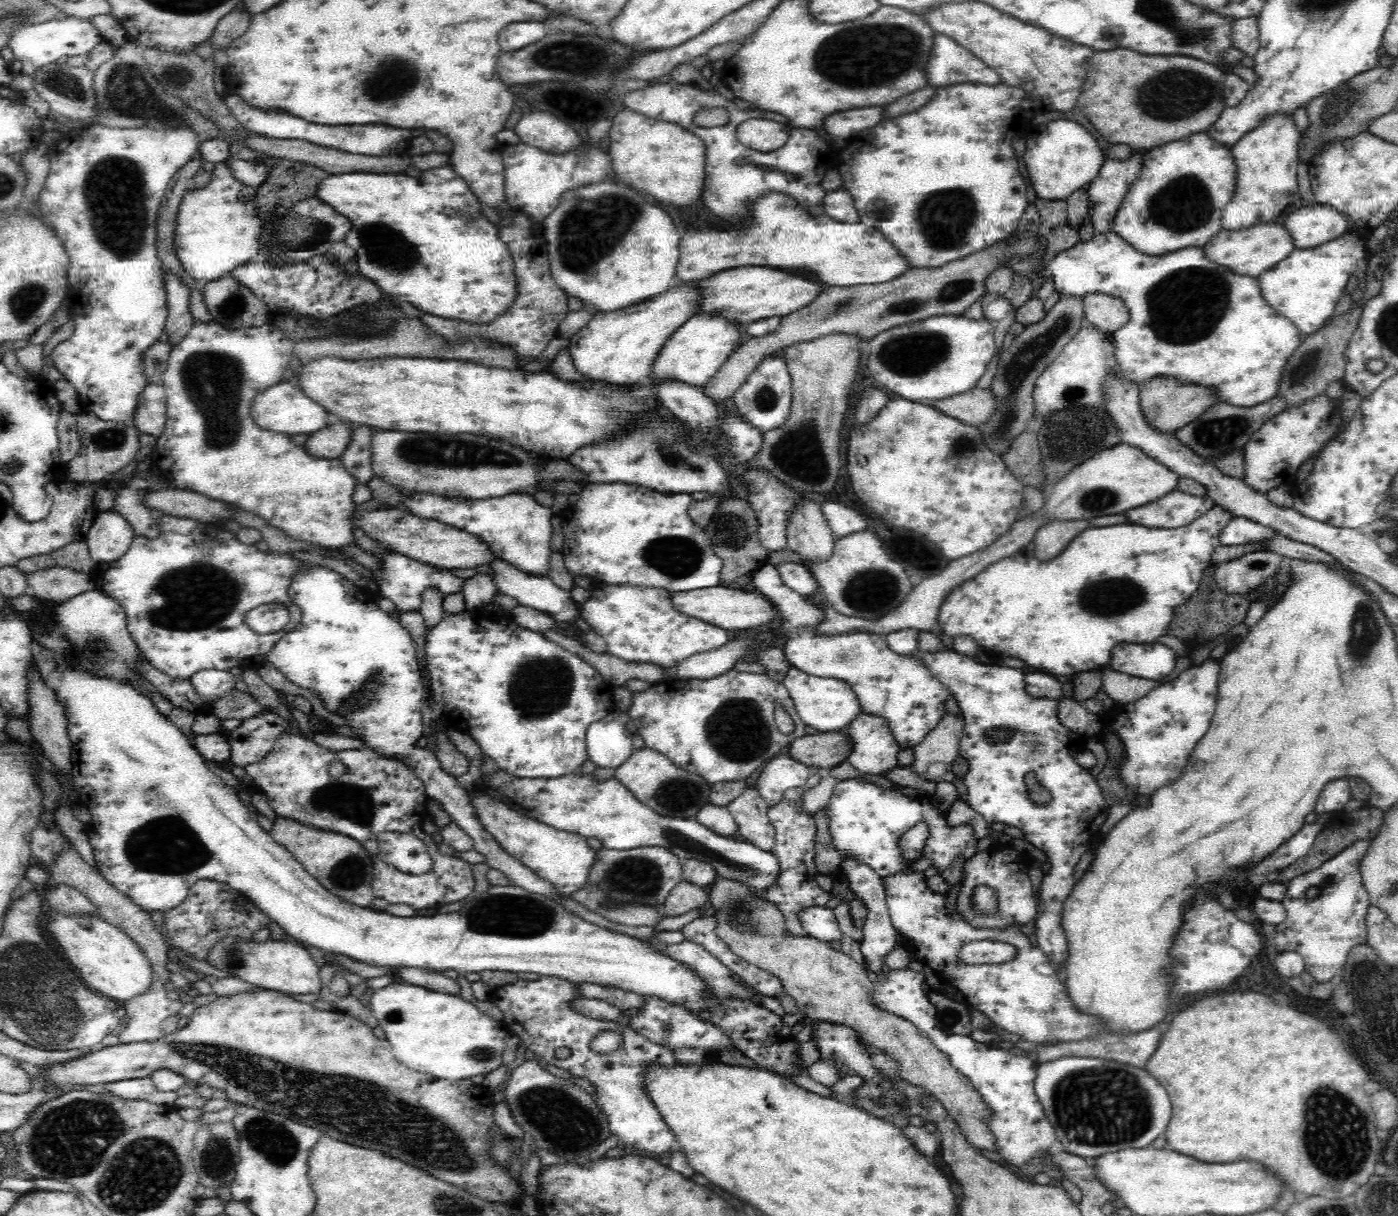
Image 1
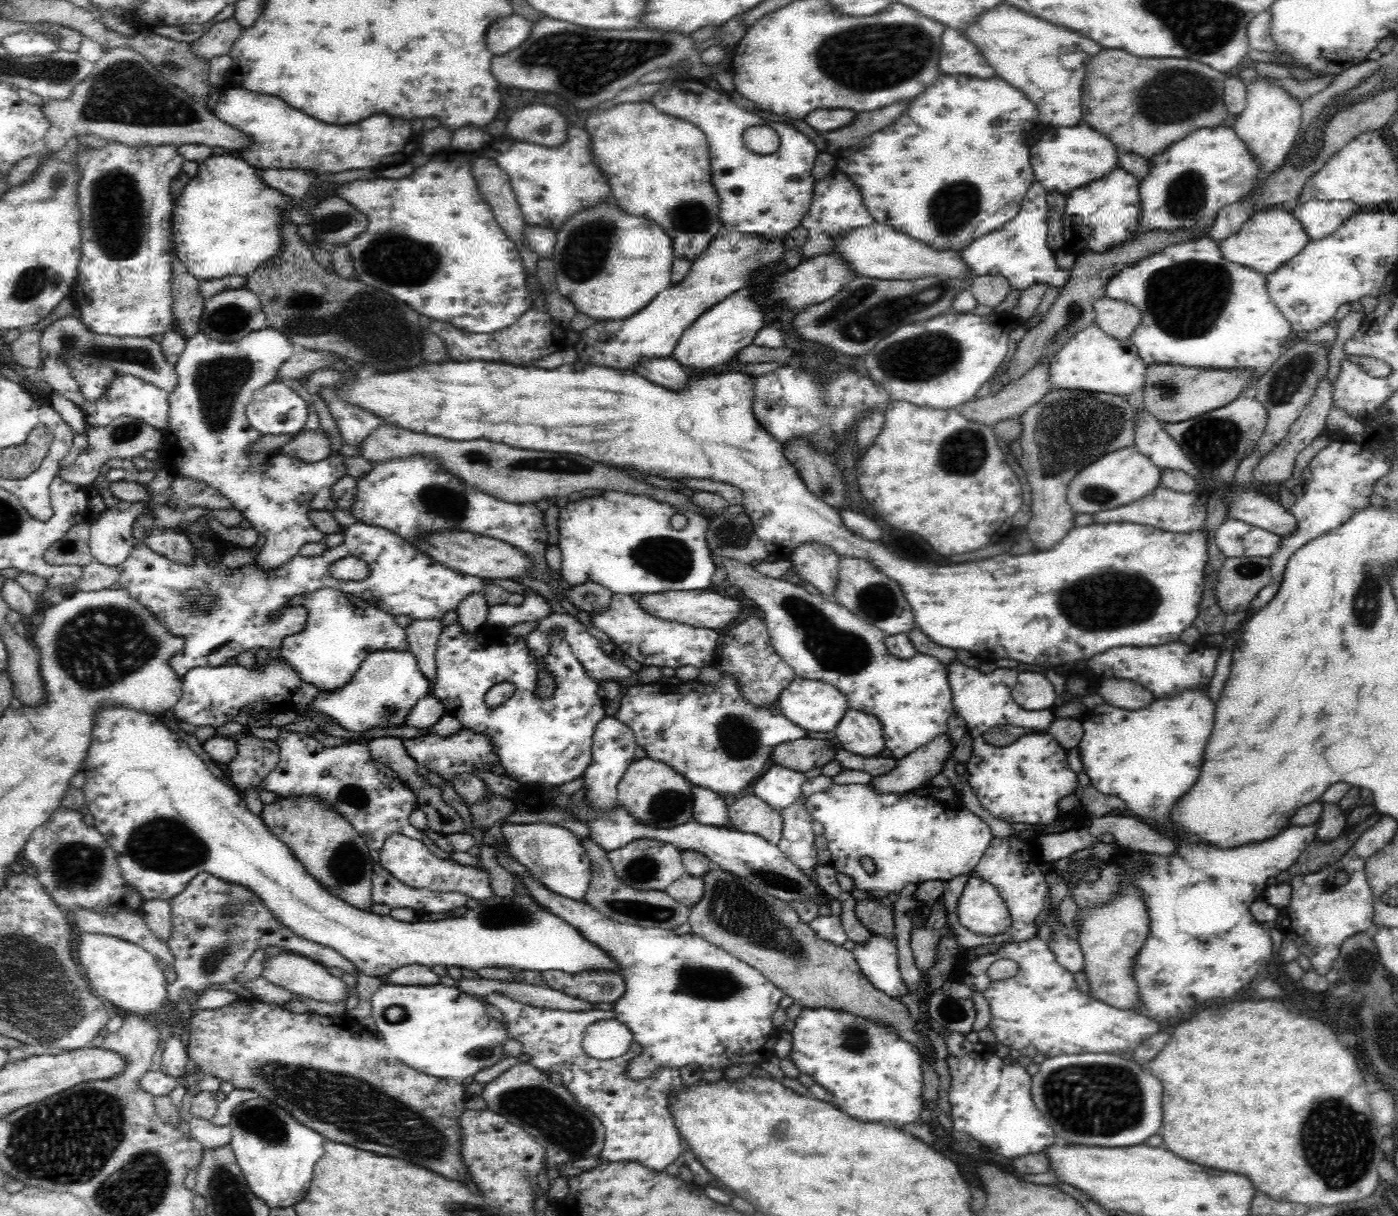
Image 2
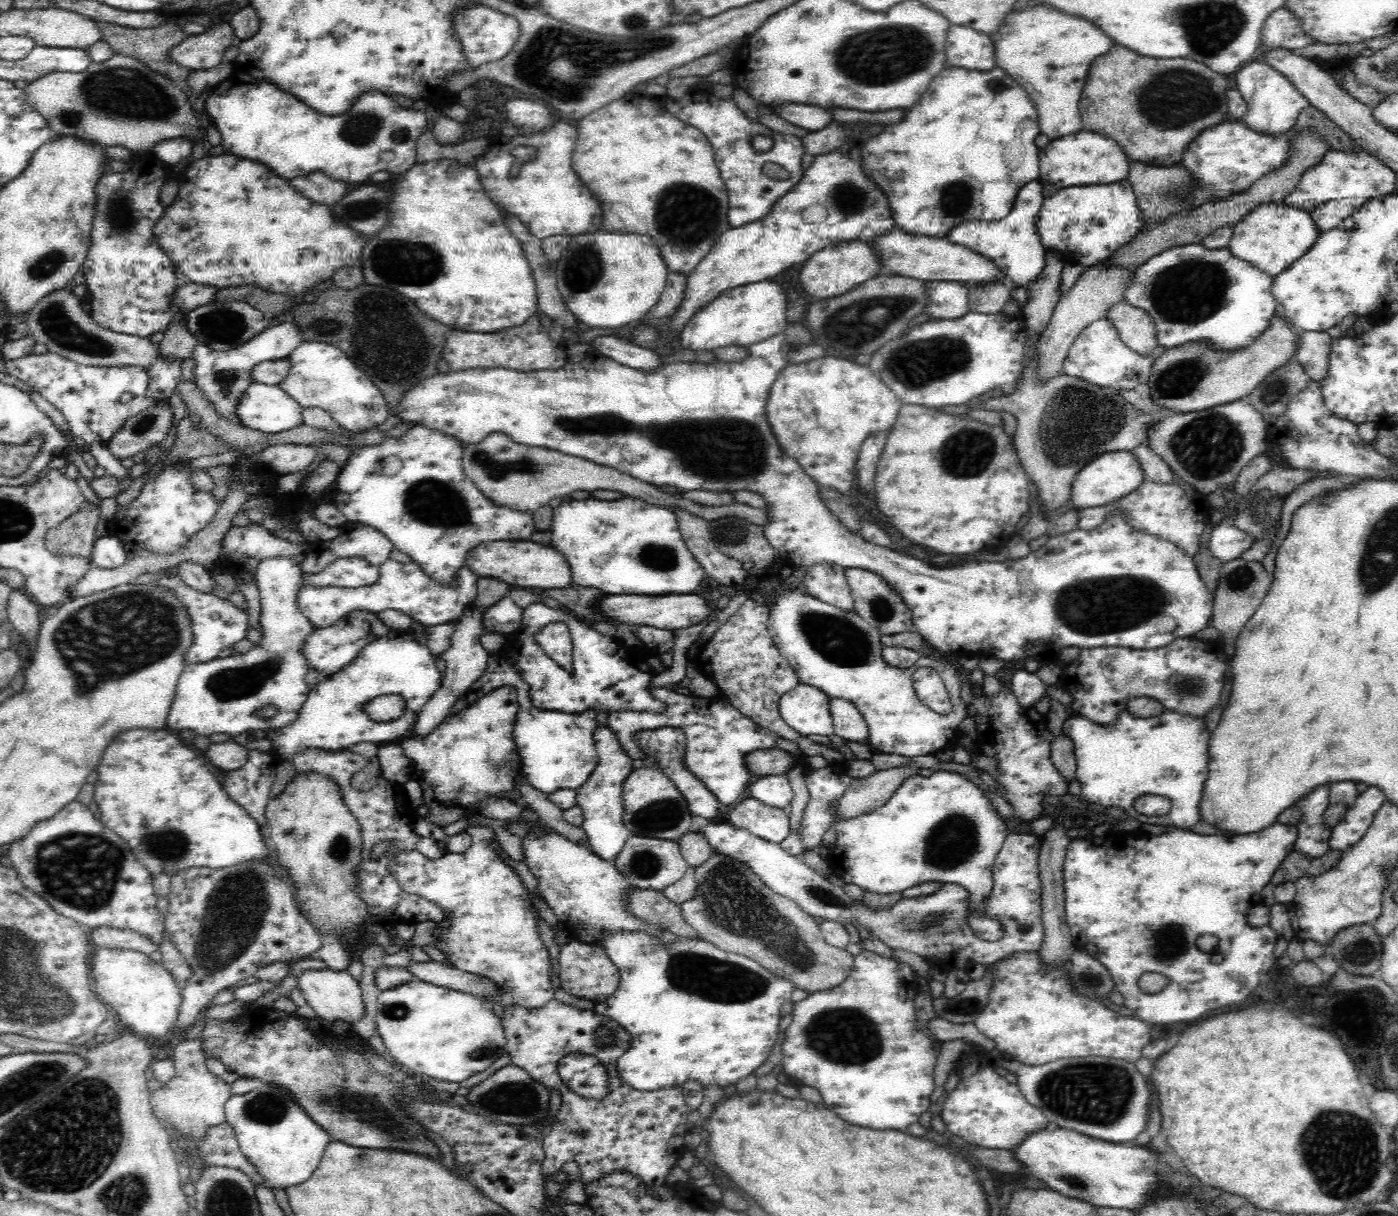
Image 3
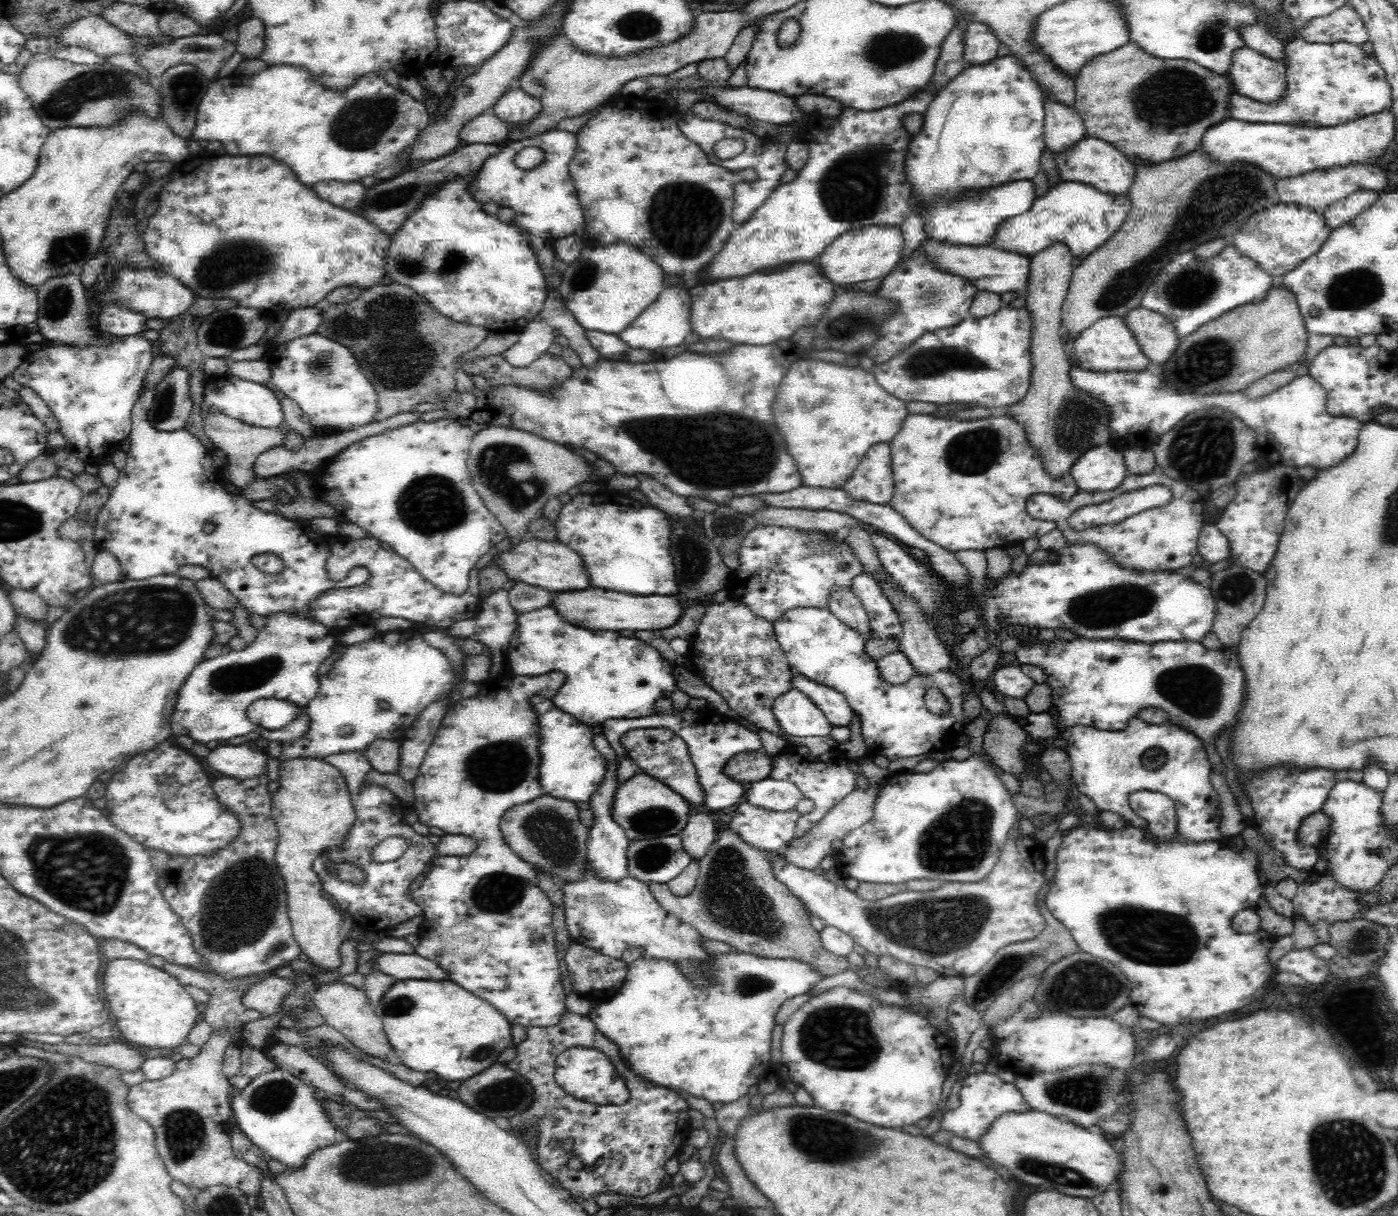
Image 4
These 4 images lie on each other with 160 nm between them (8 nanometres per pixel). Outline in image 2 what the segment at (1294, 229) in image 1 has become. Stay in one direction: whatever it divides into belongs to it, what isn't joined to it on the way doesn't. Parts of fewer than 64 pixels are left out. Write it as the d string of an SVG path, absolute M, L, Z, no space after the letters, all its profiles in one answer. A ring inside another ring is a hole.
M1309 200L1305 203L1299 203L1293 213L1311 241L1331 235L1336 228L1344 223L1344 220L1358 211L1359 208L1354 201Z

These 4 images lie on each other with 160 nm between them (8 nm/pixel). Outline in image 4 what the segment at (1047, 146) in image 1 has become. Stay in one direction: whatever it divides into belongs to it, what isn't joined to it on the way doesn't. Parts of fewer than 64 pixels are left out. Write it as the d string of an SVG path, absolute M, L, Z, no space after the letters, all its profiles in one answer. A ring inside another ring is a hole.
M1094 137L1085 138L1086 140L1082 139L1071 149L1057 154L1057 172L1061 180L1081 182L1098 189L1099 192L1114 194L1115 197L1126 197L1133 184L1133 177L1136 176L1137 166L1132 164L1132 161L1129 161L1123 152L1118 152L1112 144Z

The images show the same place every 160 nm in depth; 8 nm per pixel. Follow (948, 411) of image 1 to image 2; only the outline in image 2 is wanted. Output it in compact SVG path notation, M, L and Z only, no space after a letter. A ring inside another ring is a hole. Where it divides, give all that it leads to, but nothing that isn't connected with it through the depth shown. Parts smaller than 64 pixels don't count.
M1036 362L1026 374L1006 384L996 395L990 393L982 399L974 398L972 401L963 403L960 408L957 408L958 411L962 416L968 418L968 420L981 422L989 427L992 427L992 424L998 422L998 420L1004 420L1004 418L1012 419L1017 414L1022 415L1025 410L1036 404L1038 400L1042 400L1050 391L1049 364L1050 362Z

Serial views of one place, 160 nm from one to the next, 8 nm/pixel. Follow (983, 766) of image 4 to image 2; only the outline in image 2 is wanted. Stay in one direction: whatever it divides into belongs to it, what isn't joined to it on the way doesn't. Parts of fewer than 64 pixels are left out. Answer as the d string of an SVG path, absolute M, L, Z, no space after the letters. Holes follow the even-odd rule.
M833 784L824 792L817 792L805 800L808 813L814 821L824 826L824 844L830 849L830 864L837 873L849 876L853 888L858 888L876 899L886 899L889 894L899 894L908 884L929 880L946 882L960 875L968 875L977 867L995 837L980 816L966 808L962 793L952 784L946 788L925 784L905 793L884 795L876 792L870 784ZM862 858L872 858L876 870L867 872ZM976 874L968 875L957 904L957 917L973 933L989 937L1011 927L1011 914L1002 893Z

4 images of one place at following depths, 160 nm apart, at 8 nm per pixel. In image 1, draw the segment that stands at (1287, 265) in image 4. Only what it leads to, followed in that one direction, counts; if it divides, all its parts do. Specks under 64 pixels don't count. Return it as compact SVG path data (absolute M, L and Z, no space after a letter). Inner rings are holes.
M1260 223L1241 231L1227 231L1221 228L1208 241L1208 244L1203 246L1203 249L1205 255L1213 263L1228 267L1236 274L1259 277L1263 272L1284 260L1295 249L1295 246L1283 224Z

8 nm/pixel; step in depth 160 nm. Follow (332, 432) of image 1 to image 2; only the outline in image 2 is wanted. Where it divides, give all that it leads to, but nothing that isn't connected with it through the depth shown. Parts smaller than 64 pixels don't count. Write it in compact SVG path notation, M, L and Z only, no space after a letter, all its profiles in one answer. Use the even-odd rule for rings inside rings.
M320 428L306 431L280 446L280 451L308 464L315 463L330 456L329 436L326 432L320 431Z

